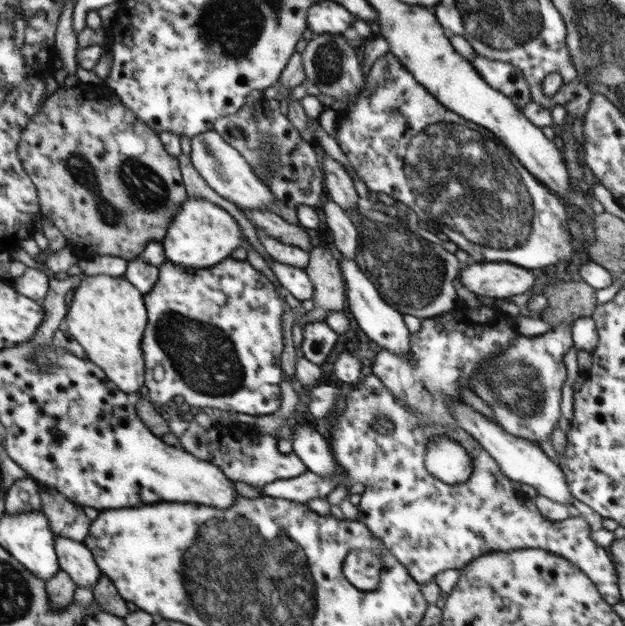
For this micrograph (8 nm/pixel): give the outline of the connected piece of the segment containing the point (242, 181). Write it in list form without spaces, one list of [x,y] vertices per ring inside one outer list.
[[[215,131],[204,132],[191,138],[191,157],[194,169],[218,195],[238,206],[240,209],[253,211],[268,209],[275,212],[276,199],[270,189],[262,183],[252,167],[237,153],[220,134]]]

